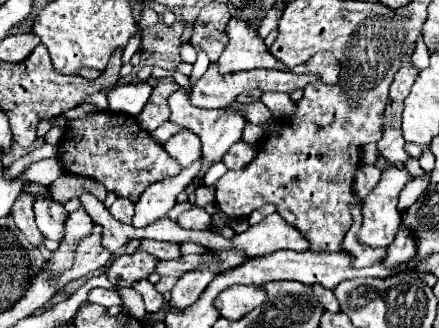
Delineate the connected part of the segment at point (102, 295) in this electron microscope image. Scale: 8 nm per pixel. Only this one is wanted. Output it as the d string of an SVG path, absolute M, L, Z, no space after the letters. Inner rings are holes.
M93 288L89 292L89 302L101 304L105 308L109 306L123 306L123 298L119 296L117 290L107 290L107 288Z

